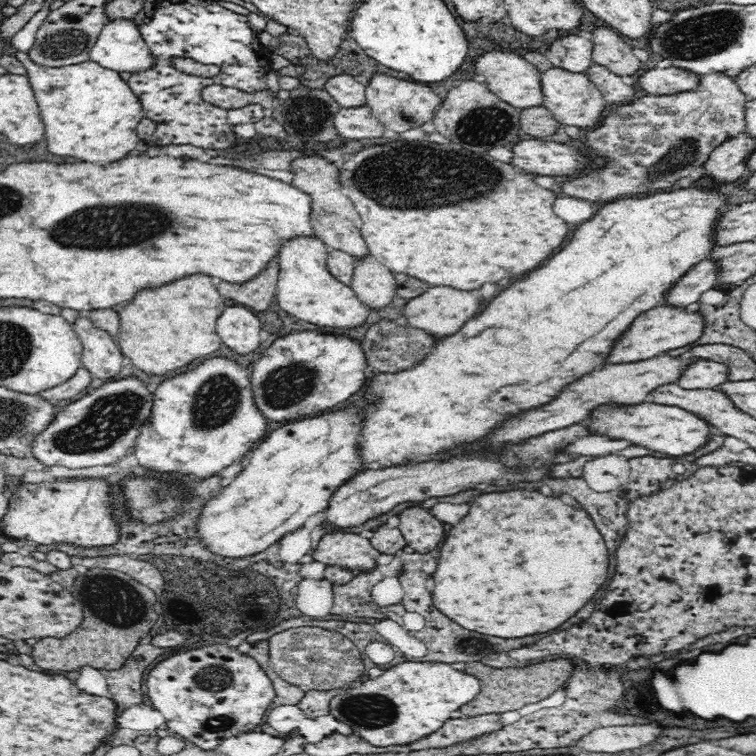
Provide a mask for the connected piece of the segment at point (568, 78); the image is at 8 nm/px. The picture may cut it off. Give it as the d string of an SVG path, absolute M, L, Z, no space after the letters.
M550 67L540 73L543 105L550 110L554 118L563 126L576 126L578 129L594 128L602 120L602 111L607 102L597 86L586 73L570 72L560 67Z

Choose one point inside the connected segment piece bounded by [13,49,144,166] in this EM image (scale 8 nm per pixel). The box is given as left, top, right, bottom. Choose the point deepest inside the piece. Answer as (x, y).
(89, 112)

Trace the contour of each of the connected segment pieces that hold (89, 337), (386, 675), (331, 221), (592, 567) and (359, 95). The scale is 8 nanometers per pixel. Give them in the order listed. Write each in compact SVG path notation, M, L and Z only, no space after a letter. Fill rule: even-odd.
M80 312L73 327L83 346L81 366L86 367L93 377L102 383L116 379L118 372L122 370L125 356L118 348L115 338L94 325L86 312Z
M408 659L385 670L381 676L361 682L361 686L344 688L340 694L332 698L329 713L346 723L350 727L350 732L356 733L374 746L405 745L430 736L429 734L438 730L446 720L450 719L451 712L462 708L479 692L480 679L472 673L455 670L452 668L452 663Z
M322 155L305 156L294 159L291 164L294 173L292 186L298 187L311 198L310 220L314 235L320 238L328 249L341 250L358 260L364 260L370 256L366 247L362 230L362 221L350 197L346 195L339 179L339 169L332 162L328 162Z
M510 490L510 492L482 494L470 502L470 512L460 520L460 524L456 524L450 530L444 546L440 548L440 562L438 562L438 570L434 574L434 590L432 591L434 607L442 611L446 617L458 622L460 626L464 626L468 630L476 630L480 634L494 634L500 638L520 638L520 636L548 632L556 626L560 626L562 622L566 622L568 618L572 618L584 604L590 602L590 598L596 594L596 588L606 582L606 572L610 566L608 564L610 554L606 550L608 548L604 544L602 534L596 528L596 524L590 520L590 514L586 514L586 510L580 508L580 504L570 506L570 504L562 502L562 498L558 498L558 496L544 496L536 490L534 492L532 490Z
M348 74L331 76L324 88L342 108L357 107L367 104L365 86Z

